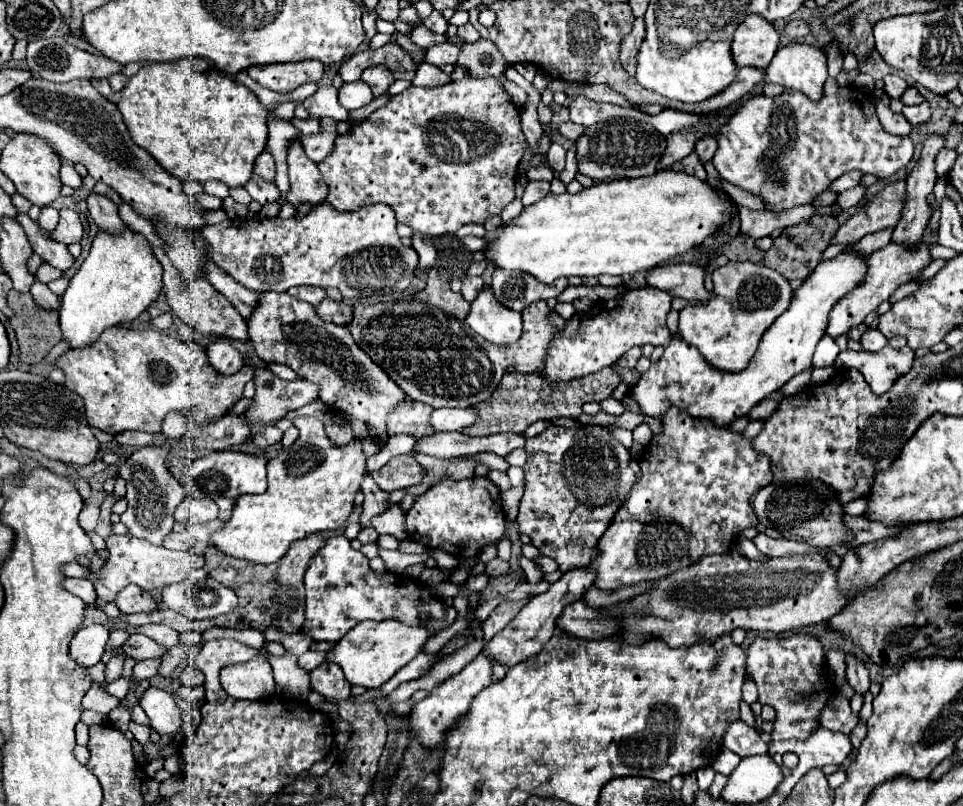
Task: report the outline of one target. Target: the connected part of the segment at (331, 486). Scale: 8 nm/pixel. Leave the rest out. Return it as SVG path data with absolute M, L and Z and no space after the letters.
M311 416L297 418L293 424L299 428L297 442L285 448L277 458L267 462L267 476L269 476L267 492L259 496L241 496L235 502L231 520L225 524L223 530L211 536L213 544L221 548L227 556L251 560L257 564L273 564L287 552L291 542L315 532L339 530L339 528L343 530L347 526L355 494L361 490L361 480L367 474L367 456L363 452L363 440L353 438L347 446L337 446L327 438L323 424Z

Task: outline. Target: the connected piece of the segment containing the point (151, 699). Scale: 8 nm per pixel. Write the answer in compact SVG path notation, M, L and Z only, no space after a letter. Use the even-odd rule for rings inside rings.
M151 686L145 690L139 702L149 716L151 730L155 730L159 736L175 736L183 728L183 712L169 692Z

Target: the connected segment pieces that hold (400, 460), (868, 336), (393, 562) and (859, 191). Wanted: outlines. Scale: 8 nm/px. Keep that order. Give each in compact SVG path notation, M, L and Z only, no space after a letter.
M403 454L389 460L381 470L371 472L371 478L379 484L379 488L393 492L393 490L419 484L423 474L425 474L423 466L417 464L415 458L409 458L409 454Z
M869 328L863 336L861 336L861 348L863 350L881 350L887 346L887 338L875 330L875 328Z
M379 550L379 558L387 564L391 572L403 572L411 564L425 562L425 556L415 556L415 554L403 554L403 552L389 552L389 550Z
M855 186L851 190L845 190L841 194L837 194L837 208L839 210L847 210L847 208L854 207L855 204L859 204L865 195L865 188L863 186Z

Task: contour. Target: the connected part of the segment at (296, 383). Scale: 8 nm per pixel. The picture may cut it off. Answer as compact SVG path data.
M267 366L255 368L255 396L253 406L247 410L247 416L253 420L253 424L269 424L281 420L287 412L307 406L319 396L319 386L313 382L307 382L303 378L285 382L277 378Z

